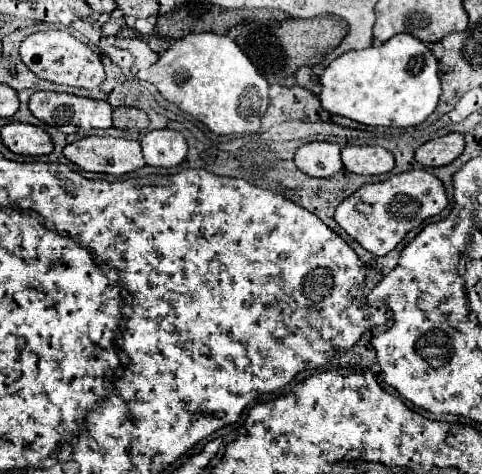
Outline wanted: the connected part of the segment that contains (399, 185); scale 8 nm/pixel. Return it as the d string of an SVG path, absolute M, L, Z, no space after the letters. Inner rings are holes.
M408 170L378 184L364 184L350 198L346 198L334 214L334 220L344 228L362 248L376 256L392 252L404 236L420 226L426 218L440 214L446 208L446 192L442 182L426 170Z

